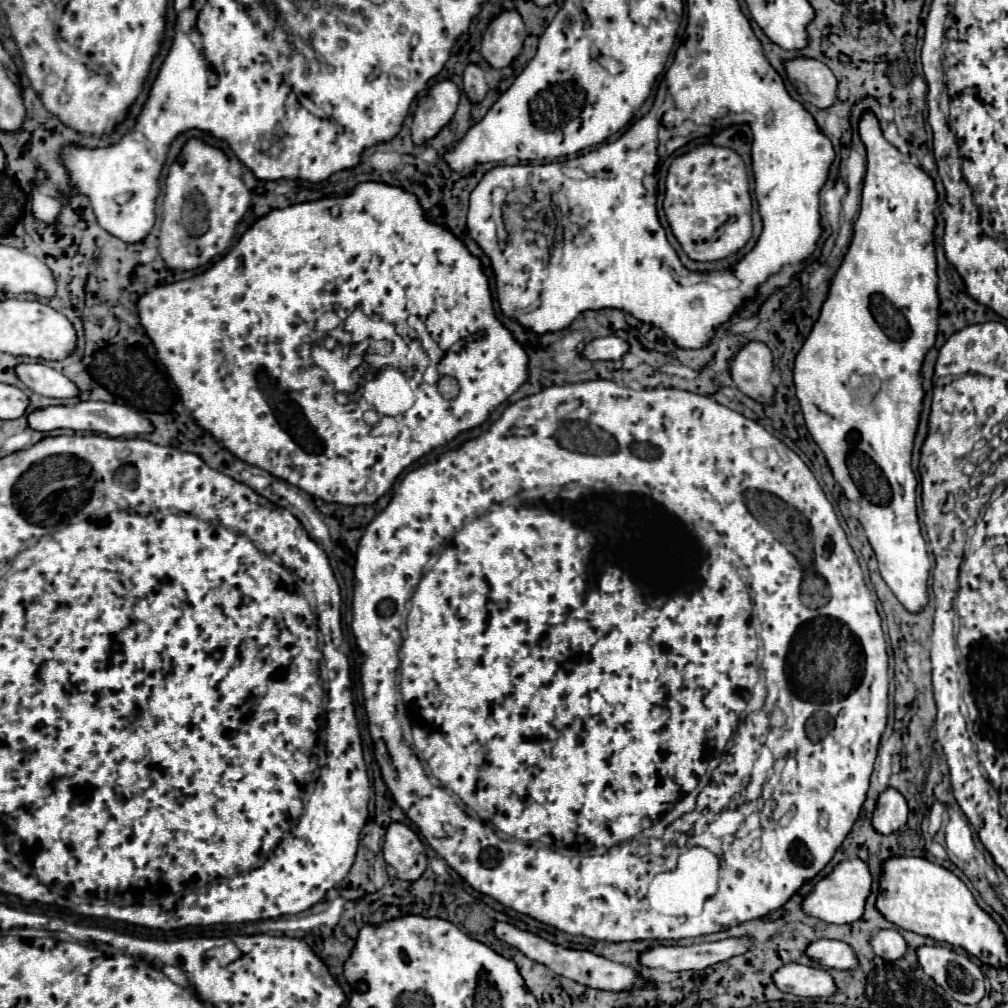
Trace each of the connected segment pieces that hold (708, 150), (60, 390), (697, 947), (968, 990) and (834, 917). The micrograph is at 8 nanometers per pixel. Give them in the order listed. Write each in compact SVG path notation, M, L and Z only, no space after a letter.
M703 144L673 160L667 174L665 214L689 258L711 262L725 258L751 238L751 196L747 170L731 148Z
M41 362L17 364L15 374L27 388L47 398L73 398L79 394L77 386L67 376Z
M729 938L719 942L703 942L691 946L655 946L639 954L641 966L665 968L669 972L703 970L717 962L725 962L733 956L745 954L747 946L741 938Z
M919 946L917 960L925 974L929 974L951 998L961 1004L977 1004L985 996L985 976L977 964L973 964L965 954L957 954L945 946Z
M843 860L839 862L831 874L827 874L825 878L821 878L815 888L803 898L801 908L805 914L819 918L823 922L831 922L831 924L849 924L855 922L863 916L863 908L865 908L865 900L871 892L871 874L869 868L863 860Z

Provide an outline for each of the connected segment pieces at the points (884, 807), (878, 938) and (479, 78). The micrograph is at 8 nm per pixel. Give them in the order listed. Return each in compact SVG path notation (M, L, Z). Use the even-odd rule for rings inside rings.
M889 786L879 794L875 802L871 824L879 834L891 834L907 822L907 814L907 800L895 788Z
M879 930L871 938L871 946L883 960L899 960L907 952L907 942L897 930Z
M469 64L463 72L463 90L471 102L481 102L487 94L487 82L483 70L477 64Z

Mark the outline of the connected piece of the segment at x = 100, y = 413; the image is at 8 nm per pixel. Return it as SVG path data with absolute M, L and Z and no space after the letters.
M85 400L85 402L77 402L73 406L47 406L47 408L39 408L31 414L27 414L27 424L33 430L41 430L41 432L51 432L55 428L69 428L69 430L83 430L83 432L101 432L107 436L137 436L137 434L145 434L151 432L153 426L147 418L143 418L135 408L123 406L123 404L109 404L109 402L93 402L93 400Z

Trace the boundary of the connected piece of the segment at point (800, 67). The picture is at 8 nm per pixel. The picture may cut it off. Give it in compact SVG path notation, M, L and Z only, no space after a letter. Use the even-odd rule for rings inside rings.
M793 58L793 60L785 60L783 66L785 66L785 72L787 72L789 82L797 88L799 96L805 102L809 102L811 106L817 106L817 108L829 108L835 102L837 80L835 80L833 72L823 62L813 60L813 58Z

